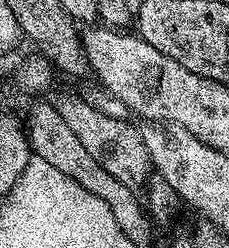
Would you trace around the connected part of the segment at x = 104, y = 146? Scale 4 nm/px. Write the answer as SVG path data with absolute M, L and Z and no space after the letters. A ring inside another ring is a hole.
M65 97L62 101L58 100L56 106L63 115L63 123L67 123L67 127L71 127L71 131L75 131L79 143L83 143L83 147L87 147L91 159L95 159L95 163L99 163L99 167L103 167L103 171L107 171L107 175L115 175L115 179L119 179L119 183L130 187L146 184L151 173L150 159L140 130L136 124L132 125L132 120L109 118L101 113L95 104L80 101L77 97Z

